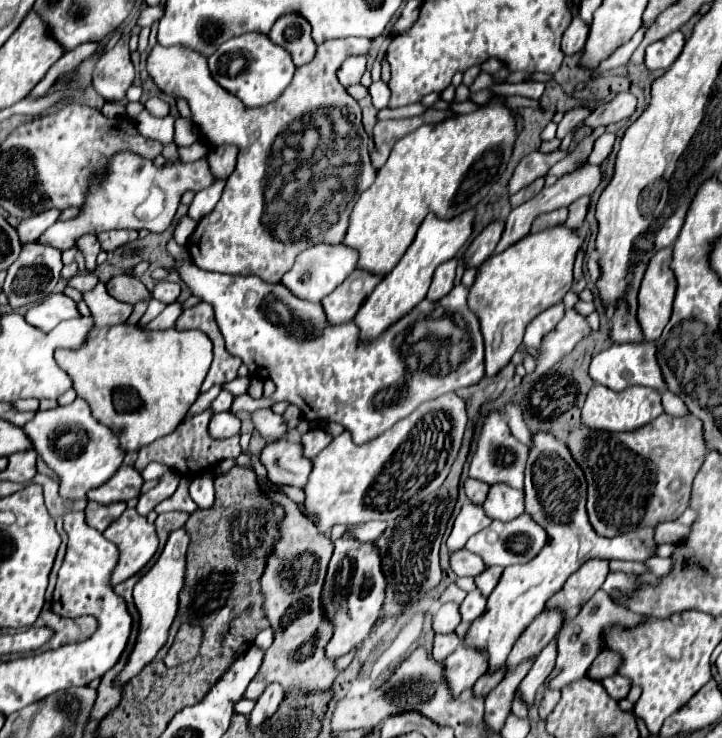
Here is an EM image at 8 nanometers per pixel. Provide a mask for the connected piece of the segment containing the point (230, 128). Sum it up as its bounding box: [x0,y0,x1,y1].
[149,37,377,283]

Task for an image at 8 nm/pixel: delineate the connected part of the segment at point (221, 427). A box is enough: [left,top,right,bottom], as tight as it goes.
[211,413,241,439]

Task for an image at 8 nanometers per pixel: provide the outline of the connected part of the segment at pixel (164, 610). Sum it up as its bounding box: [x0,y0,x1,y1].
[117,527,189,685]

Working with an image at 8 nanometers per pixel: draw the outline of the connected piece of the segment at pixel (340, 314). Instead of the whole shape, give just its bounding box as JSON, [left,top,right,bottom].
[321,269,383,323]

